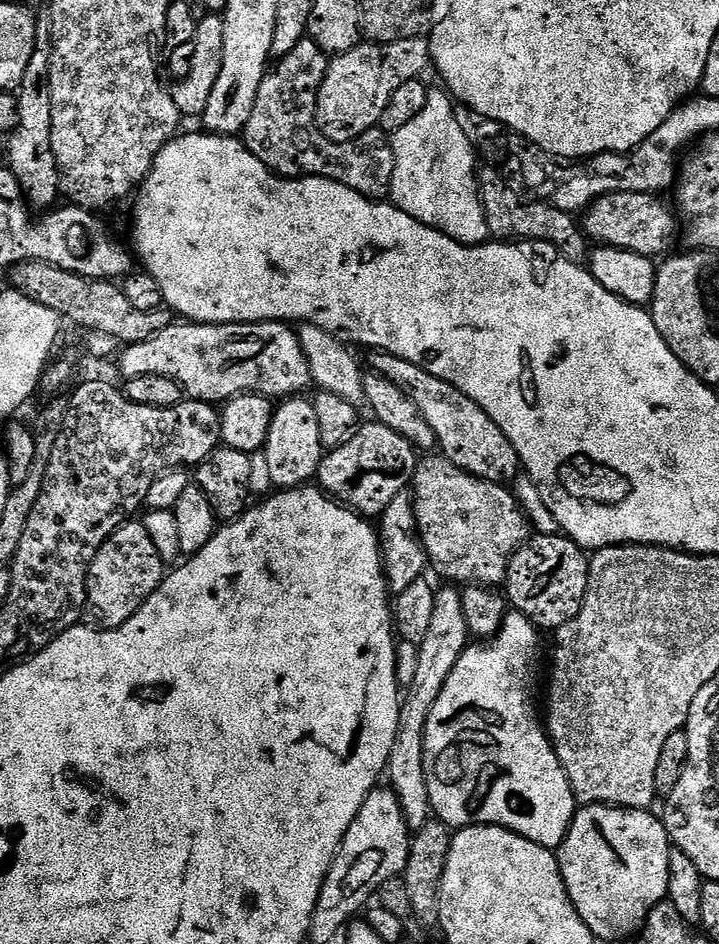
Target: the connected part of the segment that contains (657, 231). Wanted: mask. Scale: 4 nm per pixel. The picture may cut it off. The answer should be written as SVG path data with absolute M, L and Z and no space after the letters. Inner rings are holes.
M607 192L605 196L598 197L588 205L586 215L588 215L588 232L594 239L600 240L601 245L613 246L616 248L627 248L629 251L638 252L643 256L653 258L659 257L659 252L667 253L668 247L672 244L672 239L676 236L676 216L671 203L663 204L659 195L651 192Z

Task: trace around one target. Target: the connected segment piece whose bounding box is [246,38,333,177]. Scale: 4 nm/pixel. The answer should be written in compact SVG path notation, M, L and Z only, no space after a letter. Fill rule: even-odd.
M305 38L298 42L298 46L294 46L294 50L290 54L279 57L278 63L280 65L277 68L275 65L264 77L258 92L258 102L254 104L254 114L246 129L247 139L267 157L271 167L277 173L295 173L292 171L295 170L296 163L300 160L301 166L308 168L304 170L309 173L331 177L333 172L330 157L320 157L320 154L302 155L297 148L285 146L284 136L276 136L276 132L284 132L284 116L296 116L296 108L300 108L300 116L308 116L308 108L317 108L316 103L320 97L320 83L324 81L328 73L329 53L324 51L324 47L318 41Z

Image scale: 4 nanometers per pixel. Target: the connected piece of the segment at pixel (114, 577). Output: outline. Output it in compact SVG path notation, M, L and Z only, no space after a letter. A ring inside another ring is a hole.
M129 522L115 532L98 550L88 568L88 604L96 607L103 623L119 626L126 623L140 607L158 590L166 575L166 562L150 538L150 530L142 522Z

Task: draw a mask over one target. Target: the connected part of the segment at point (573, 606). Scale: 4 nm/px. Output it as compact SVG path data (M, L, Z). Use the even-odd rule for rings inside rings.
M559 534L560 536L536 535L521 544L507 565L506 596L513 609L523 612L537 625L545 624L549 630L555 630L573 620L582 610L584 599L588 593L590 556L567 534Z

